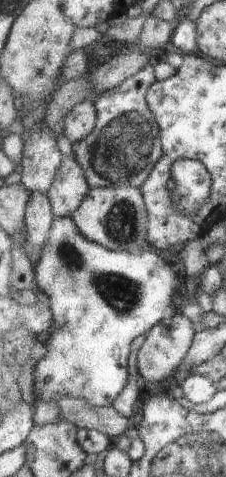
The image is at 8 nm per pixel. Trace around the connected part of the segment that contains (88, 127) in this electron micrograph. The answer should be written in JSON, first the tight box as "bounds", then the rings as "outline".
{"bounds":[65,99,99,144],"outline":[[[93,99],[77,105],[71,115],[67,117],[67,129],[65,134],[73,144],[81,143],[83,139],[91,136],[97,128],[99,111]]]}

